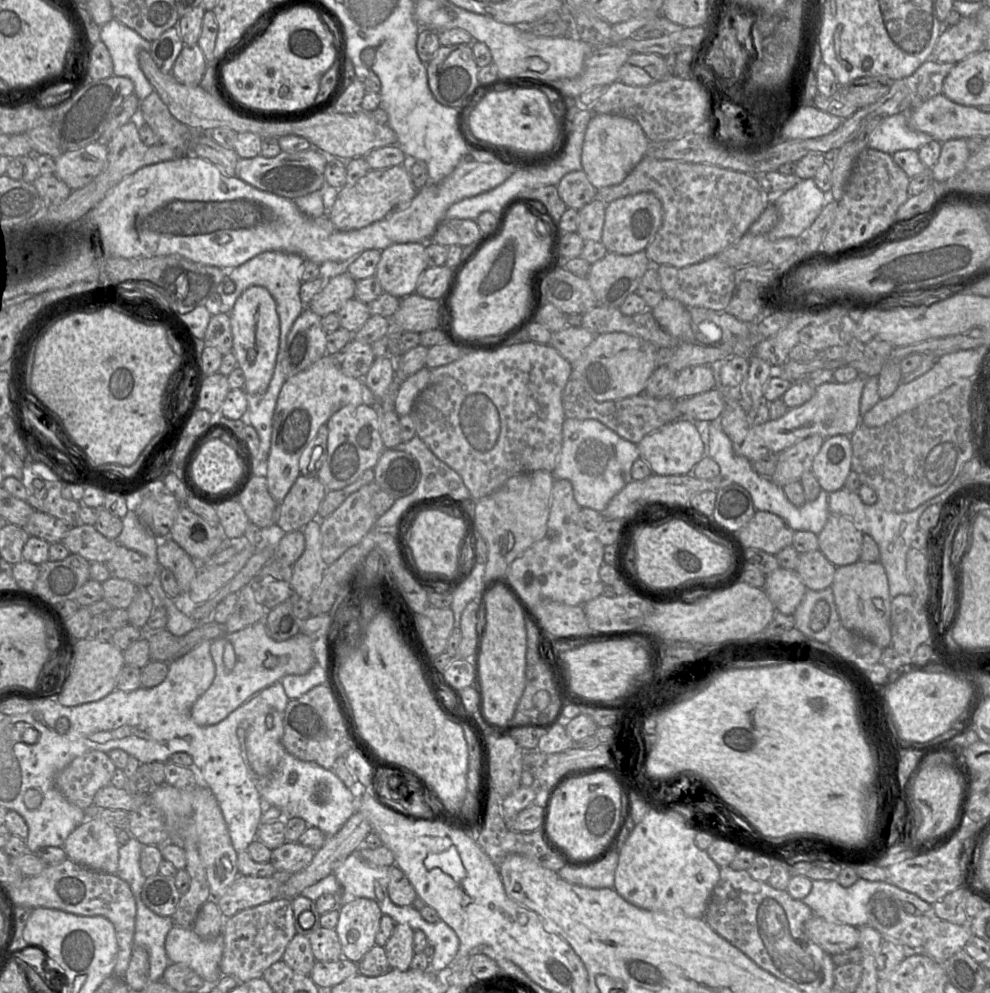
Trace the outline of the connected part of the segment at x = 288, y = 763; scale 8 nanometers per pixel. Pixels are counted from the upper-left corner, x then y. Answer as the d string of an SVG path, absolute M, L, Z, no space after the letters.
M286 752L280 761L280 768L268 775L261 776L271 777L271 781L260 789L261 799L265 805L279 807L284 820L292 817L304 819L308 826L317 827L326 837L334 835L356 811L356 797L350 789L344 785L332 769L323 768L315 762L300 760Z

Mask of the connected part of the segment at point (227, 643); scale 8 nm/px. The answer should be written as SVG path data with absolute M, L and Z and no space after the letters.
M264 621L233 633L224 633L211 643L215 677L211 686L192 705L192 720L199 726L217 724L253 695L284 676L307 673L316 663L315 640L299 632L286 641L277 642L267 634Z

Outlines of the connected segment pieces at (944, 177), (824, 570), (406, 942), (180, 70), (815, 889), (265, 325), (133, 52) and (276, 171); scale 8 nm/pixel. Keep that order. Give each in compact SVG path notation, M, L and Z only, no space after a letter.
M951 139L942 143L940 156L931 168L932 181L946 183L965 169L965 164L970 156L967 139Z
M818 549L799 554L799 564L795 571L807 589L820 591L831 586L836 567Z
M395 924L393 931L384 945L391 969L407 971L414 956L414 930L408 924Z
M184 45L177 57L171 74L187 86L199 86L207 68L207 61L201 48Z
M858 878L850 887L841 886L837 880L813 880L810 893L802 900L813 914L829 922L848 924L855 927L868 924L868 902L873 894L882 891L901 902L909 902L916 907L914 915L931 914L932 905L917 895L898 888L890 882L868 881Z
M262 286L247 288L236 300L229 313L232 350L238 367L244 374L243 389L252 398L261 397L272 379L279 349L280 321L276 302Z
M115 18L101 27L100 40L111 55L113 75L131 79L140 101L148 97L154 89L139 65L138 53L141 50L150 53L151 42Z
M313 147L300 152L281 151L272 158L258 155L254 158L239 159L236 165L236 177L264 192L295 200L320 190L326 184L324 170L328 158L329 156Z

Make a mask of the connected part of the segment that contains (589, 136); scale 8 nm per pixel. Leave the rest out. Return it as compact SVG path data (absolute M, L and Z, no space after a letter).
M593 114L587 125L582 146L582 170L596 189L617 185L646 156L649 142L635 120L622 115Z

